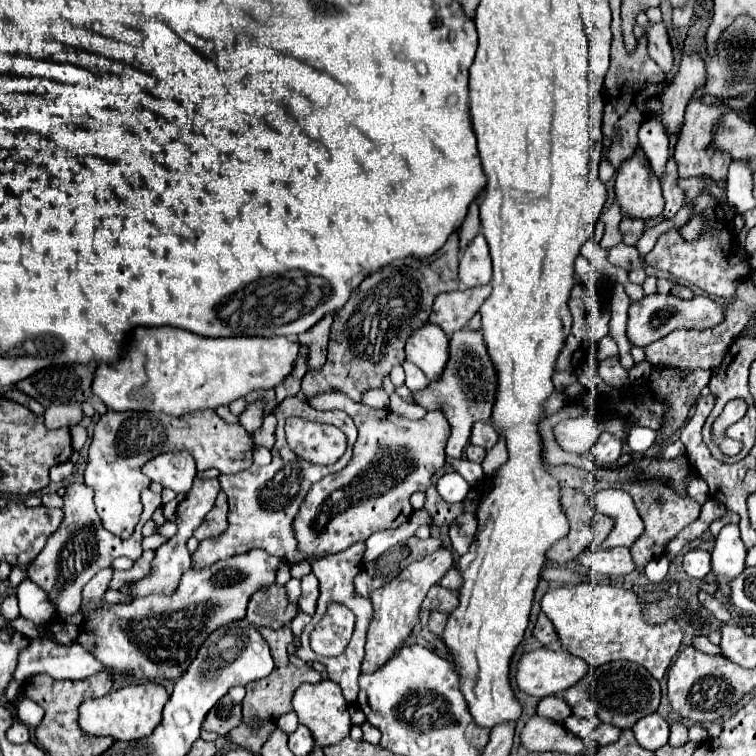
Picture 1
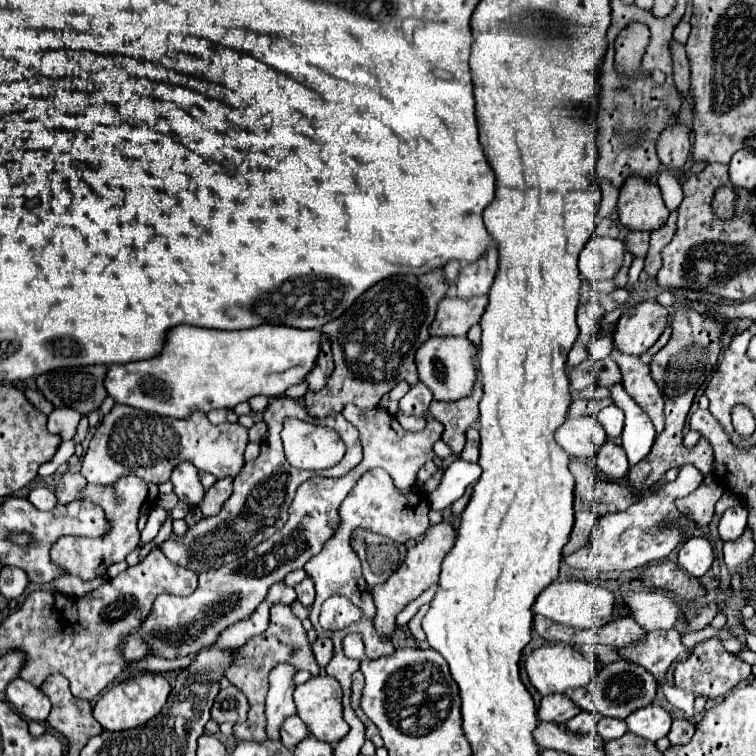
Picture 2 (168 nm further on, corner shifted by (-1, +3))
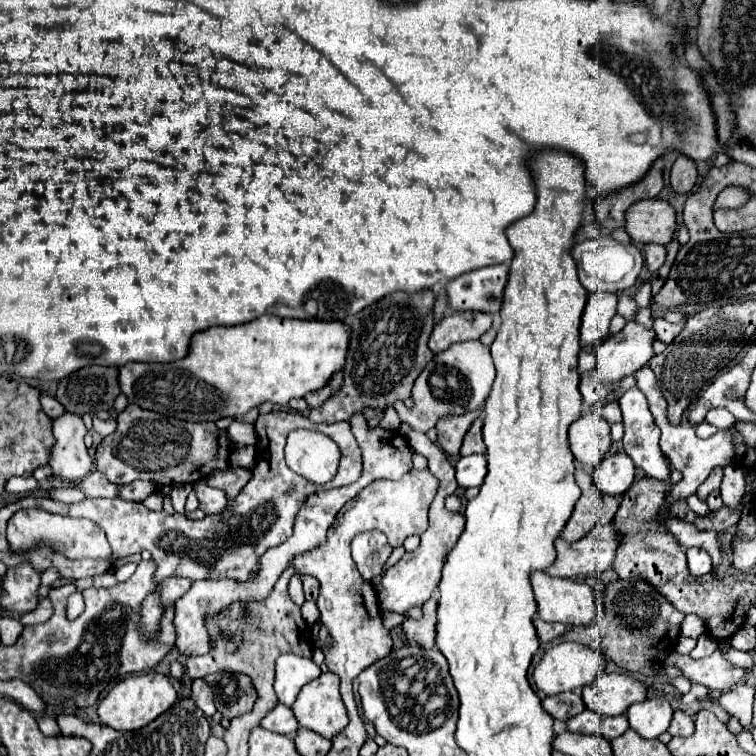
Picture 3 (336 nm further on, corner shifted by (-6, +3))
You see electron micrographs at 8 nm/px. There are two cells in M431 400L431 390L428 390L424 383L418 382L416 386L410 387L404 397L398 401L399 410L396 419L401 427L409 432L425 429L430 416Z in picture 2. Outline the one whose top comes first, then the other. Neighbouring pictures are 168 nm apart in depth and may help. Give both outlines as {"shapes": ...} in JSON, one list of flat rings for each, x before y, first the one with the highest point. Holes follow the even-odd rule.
{"shapes":[[[418,382,416,386,410,387,404,397,398,401,399,410,397,414,428,420,431,400,431,390,428,390,428,387,424,386,424,383]],[[397,414,396,419,399,421,401,427,409,432,422,431,427,425,427,420,425,420,425,418,414,418,409,417,408,415]]]}

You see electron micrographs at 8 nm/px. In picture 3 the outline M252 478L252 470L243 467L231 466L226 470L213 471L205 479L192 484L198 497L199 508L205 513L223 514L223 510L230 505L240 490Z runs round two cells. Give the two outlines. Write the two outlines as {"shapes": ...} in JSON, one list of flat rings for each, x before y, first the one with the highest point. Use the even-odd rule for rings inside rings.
{"shapes":[[[231,466,226,470,213,471,205,478,206,483,215,489,221,489,231,501,238,496,240,490,246,486,248,480,252,478,252,470,243,467]],[[205,479,196,481,195,484,192,484,192,487,194,487,193,490,196,492,196,497,198,497,199,508,202,509,205,515,223,514,223,510,230,505,230,500,226,494,221,489,210,487]]]}

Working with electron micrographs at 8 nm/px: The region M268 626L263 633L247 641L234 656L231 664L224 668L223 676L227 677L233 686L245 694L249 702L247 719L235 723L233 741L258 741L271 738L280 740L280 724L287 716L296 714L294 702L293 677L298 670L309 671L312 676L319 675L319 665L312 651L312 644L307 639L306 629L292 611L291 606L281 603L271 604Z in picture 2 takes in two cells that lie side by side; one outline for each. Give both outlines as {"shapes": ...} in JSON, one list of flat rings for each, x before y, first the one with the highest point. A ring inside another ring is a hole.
{"shapes":[[[281,603,271,604,268,626,263,633,247,641,234,656,231,664,224,668,223,676,227,677,233,686,238,687,245,694,249,702,247,719,235,723,233,727,233,741,258,741,268,739,266,734,267,718,265,715,266,695,269,688,269,672,278,663,290,663,297,670,309,671,312,676,319,675,319,665,312,651,312,644,307,639,306,629,292,611,291,606]],[[278,663,269,672,265,709,266,734,274,741,280,740,280,724,283,724,287,716,296,714,294,702,296,686,293,683,293,677,297,671,290,663]]]}

